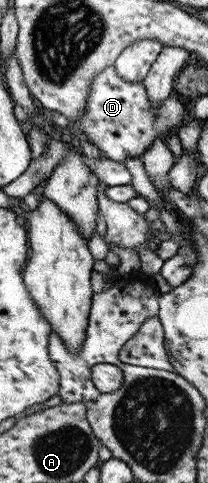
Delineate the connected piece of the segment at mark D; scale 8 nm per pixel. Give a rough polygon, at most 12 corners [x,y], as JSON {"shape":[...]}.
{"shape":[[114,67],[92,78],[76,130],[123,164],[176,133],[175,93],[158,108]]}

